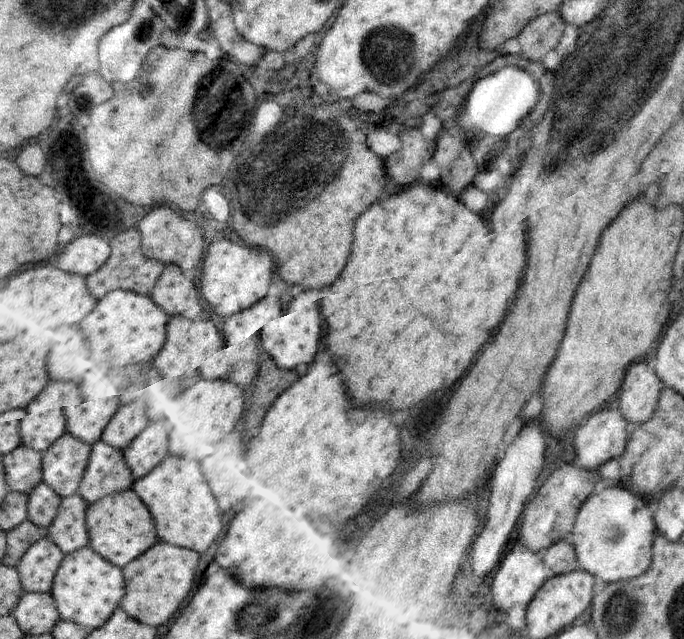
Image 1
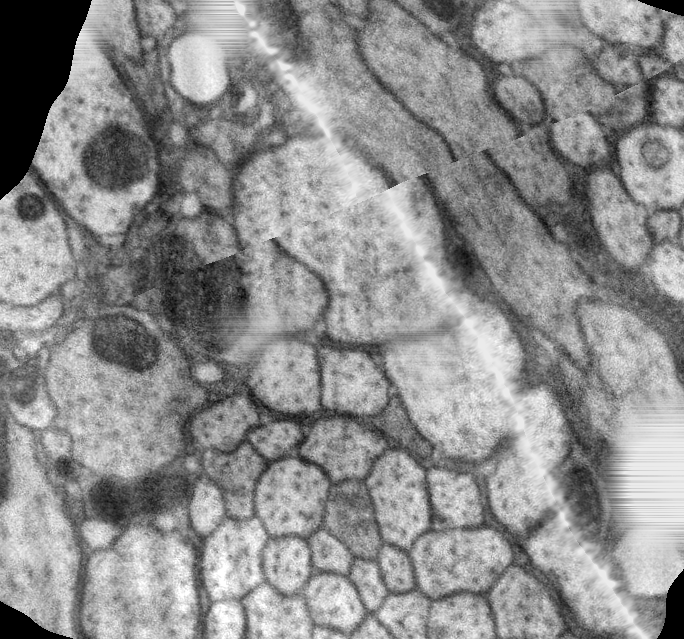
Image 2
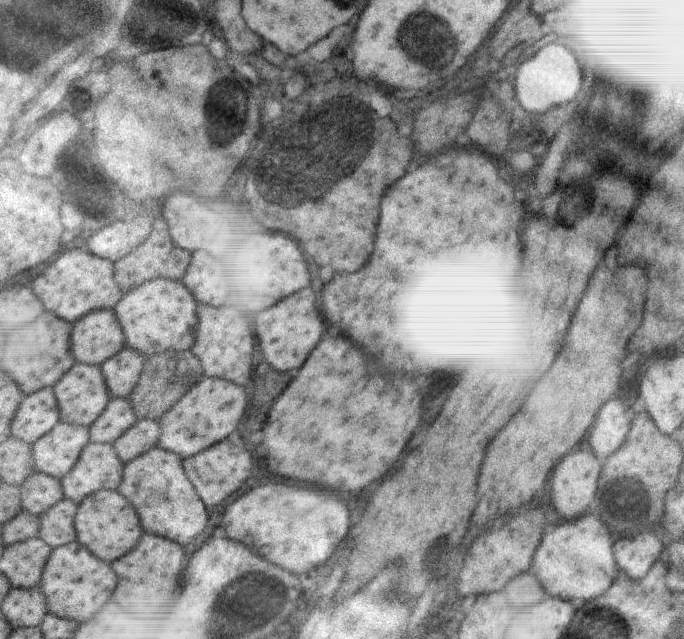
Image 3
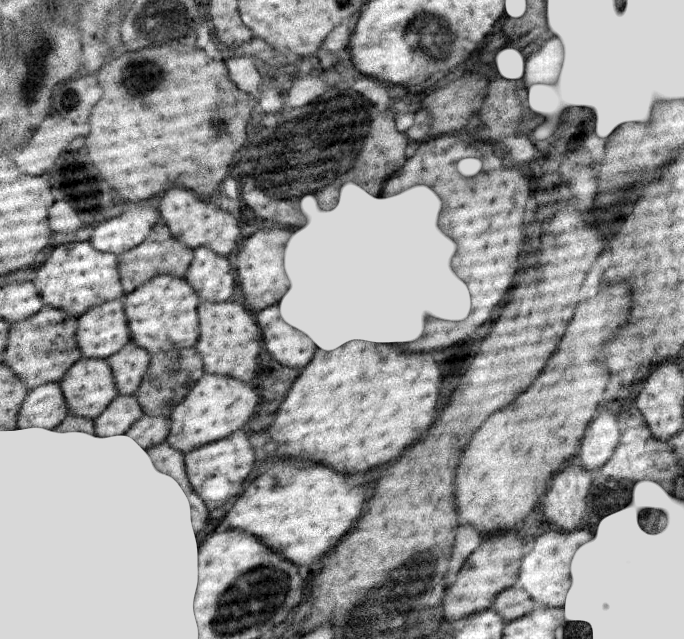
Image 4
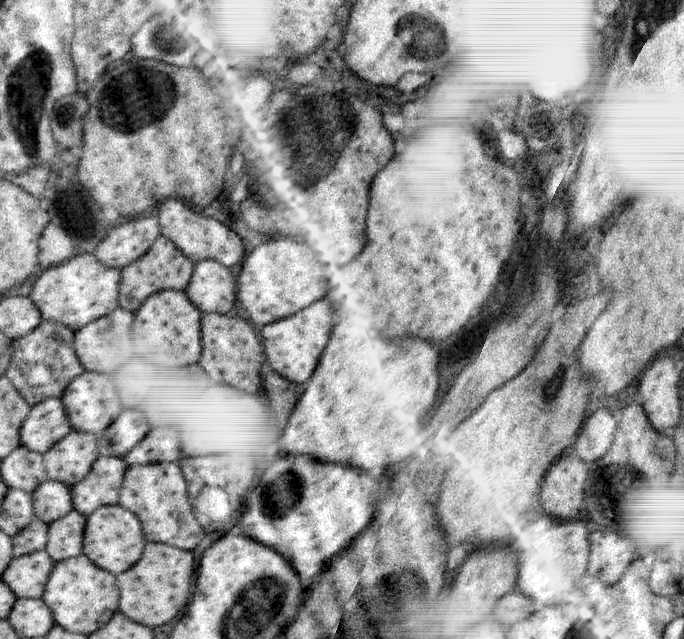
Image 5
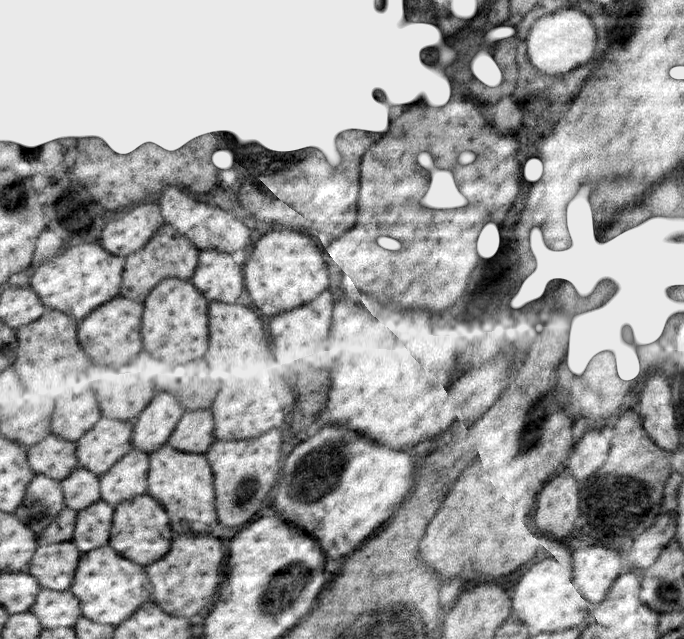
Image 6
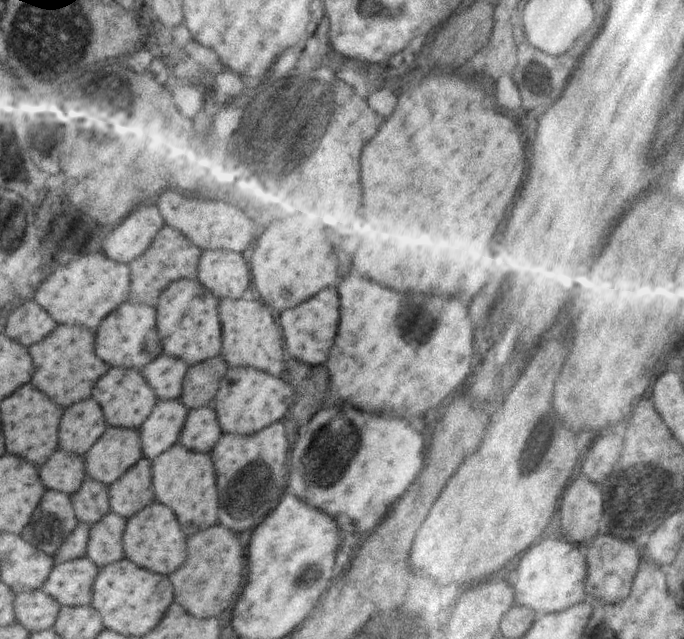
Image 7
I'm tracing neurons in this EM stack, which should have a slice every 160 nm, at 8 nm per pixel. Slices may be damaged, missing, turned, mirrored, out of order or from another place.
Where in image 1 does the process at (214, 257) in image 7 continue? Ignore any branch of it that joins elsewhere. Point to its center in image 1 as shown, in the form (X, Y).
(177, 296)

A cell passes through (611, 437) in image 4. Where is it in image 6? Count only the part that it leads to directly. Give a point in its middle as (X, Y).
(592, 448)

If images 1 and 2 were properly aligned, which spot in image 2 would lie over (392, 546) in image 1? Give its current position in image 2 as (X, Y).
(583, 358)

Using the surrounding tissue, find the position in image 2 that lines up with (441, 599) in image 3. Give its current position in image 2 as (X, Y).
(646, 319)

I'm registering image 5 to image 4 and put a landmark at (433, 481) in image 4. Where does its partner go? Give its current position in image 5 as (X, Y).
(446, 473)

